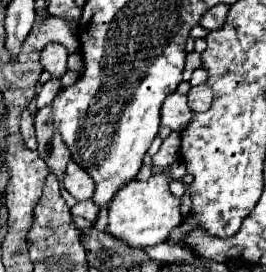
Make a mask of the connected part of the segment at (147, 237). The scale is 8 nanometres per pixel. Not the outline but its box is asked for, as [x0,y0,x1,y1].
[107,175,181,249]

